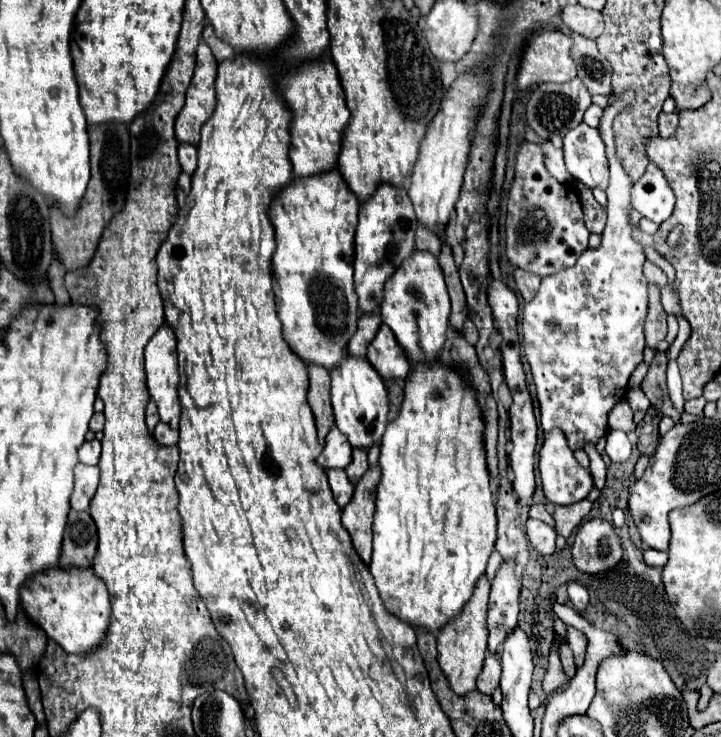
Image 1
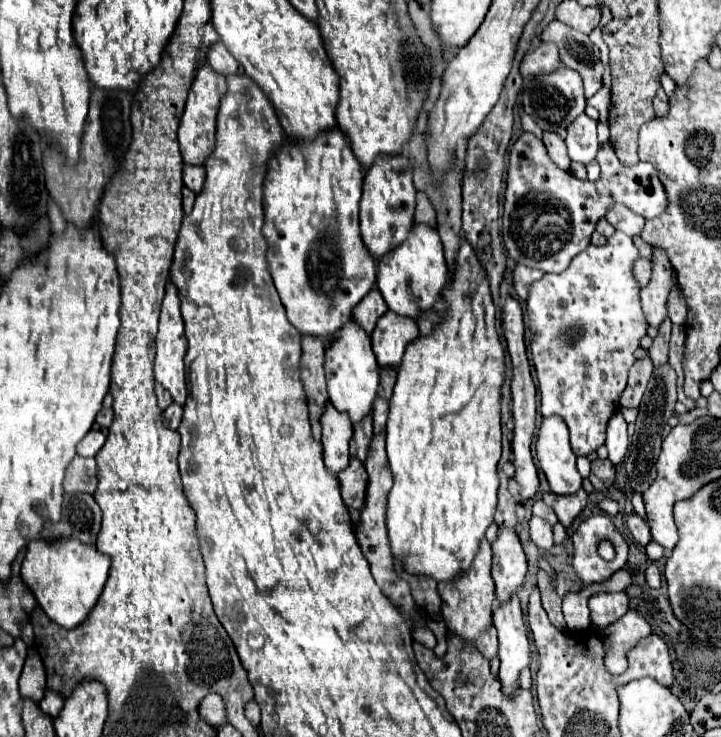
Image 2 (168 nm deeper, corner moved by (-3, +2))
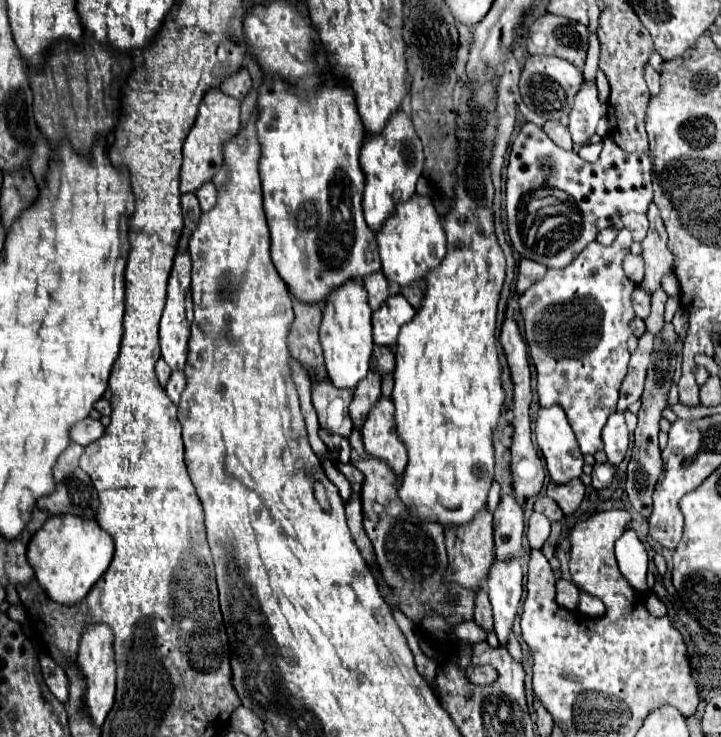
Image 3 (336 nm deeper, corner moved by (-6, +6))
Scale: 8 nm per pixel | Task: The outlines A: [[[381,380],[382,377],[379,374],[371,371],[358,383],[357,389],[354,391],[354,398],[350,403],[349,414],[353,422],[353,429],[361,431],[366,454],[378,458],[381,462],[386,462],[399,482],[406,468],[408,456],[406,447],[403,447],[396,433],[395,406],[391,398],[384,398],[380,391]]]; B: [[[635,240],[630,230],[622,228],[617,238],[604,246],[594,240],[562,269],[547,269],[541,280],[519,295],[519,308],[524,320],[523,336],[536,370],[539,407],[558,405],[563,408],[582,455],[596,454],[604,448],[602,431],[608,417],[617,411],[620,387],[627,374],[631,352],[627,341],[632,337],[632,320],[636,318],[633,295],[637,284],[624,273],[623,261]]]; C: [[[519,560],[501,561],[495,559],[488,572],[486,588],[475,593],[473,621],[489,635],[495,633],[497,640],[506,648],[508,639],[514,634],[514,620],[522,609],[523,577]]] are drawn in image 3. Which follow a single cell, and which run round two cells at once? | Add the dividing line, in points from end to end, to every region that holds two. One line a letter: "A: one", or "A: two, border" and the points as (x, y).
A: two, border (382, 397), (369, 410), (361, 430)
B: one
C: two, border (486, 588), (492, 611), (494, 632)

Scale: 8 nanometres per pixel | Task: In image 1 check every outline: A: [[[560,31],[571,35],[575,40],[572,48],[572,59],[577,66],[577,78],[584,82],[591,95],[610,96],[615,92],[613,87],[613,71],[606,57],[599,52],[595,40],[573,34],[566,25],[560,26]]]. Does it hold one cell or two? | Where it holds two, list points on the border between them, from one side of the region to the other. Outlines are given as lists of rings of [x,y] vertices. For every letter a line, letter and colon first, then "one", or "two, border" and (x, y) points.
A: one

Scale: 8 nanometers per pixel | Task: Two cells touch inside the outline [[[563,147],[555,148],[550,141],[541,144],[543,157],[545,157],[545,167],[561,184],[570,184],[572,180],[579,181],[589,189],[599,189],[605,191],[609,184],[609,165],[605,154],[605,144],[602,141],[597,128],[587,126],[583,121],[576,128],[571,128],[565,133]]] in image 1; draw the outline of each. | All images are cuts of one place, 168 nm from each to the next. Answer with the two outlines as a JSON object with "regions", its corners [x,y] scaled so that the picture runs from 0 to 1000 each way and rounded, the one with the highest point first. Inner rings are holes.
{"regions":[[[[809,164],[781,187],[781,217],[793,244],[817,256],[839,259],[845,250],[845,224],[839,195],[828,174]]],[[[755,191],[755,194],[750,195],[750,201],[753,213],[756,213],[756,227],[760,235],[767,239],[767,243],[778,247],[778,250],[791,250],[793,240],[788,231],[785,231],[779,202],[770,201],[763,191]]]]}

